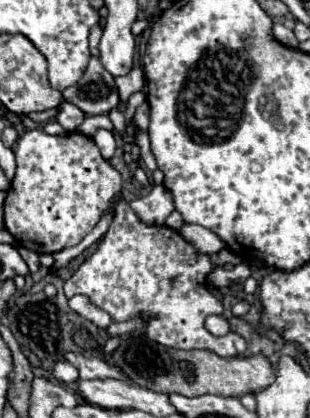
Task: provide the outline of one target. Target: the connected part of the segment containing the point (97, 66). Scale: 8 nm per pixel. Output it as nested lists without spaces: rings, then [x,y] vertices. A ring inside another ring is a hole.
[[[91,57],[87,71],[77,81],[77,85],[63,91],[67,103],[75,103],[83,113],[101,115],[109,113],[119,103],[119,91],[115,79],[97,57]]]

